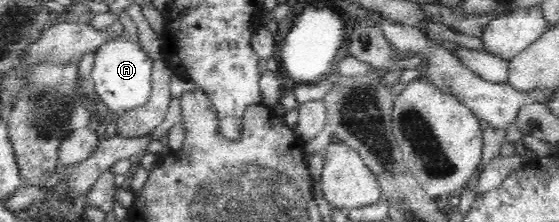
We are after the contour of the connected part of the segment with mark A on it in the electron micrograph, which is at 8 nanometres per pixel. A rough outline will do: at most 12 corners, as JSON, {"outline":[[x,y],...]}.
{"outline":[[117,37],[101,45],[91,79],[111,114],[149,100],[155,61]]}

